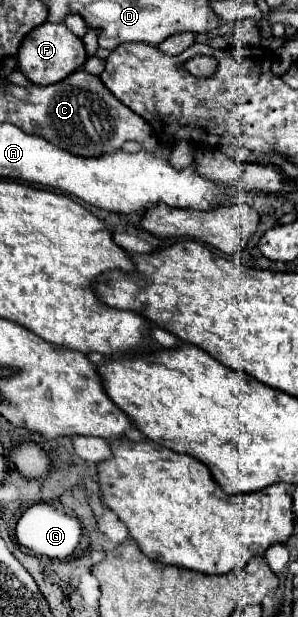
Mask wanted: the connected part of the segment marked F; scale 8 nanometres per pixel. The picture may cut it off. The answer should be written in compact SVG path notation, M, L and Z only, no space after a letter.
M44 23L30 31L30 35L22 41L18 51L18 65L20 71L36 85L52 85L56 81L66 79L66 75L72 75L78 71L86 61L86 49L80 37L76 37L64 23L52 25Z

